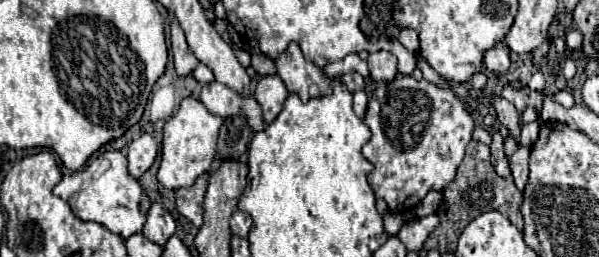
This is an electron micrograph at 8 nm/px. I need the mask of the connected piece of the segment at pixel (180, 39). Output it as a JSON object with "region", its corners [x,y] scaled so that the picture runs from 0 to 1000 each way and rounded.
{"region":[[[290,70],[287,78],[287,125],[284,125],[284,156],[287,156],[287,210],[290,210],[290,257],[294,257],[294,280],[297,296],[311,304],[324,280],[324,265],[334,249],[331,226],[324,226],[324,210],[317,202],[314,171],[311,171],[311,148],[307,148],[307,125],[304,109],[297,101],[297,78]]]}

